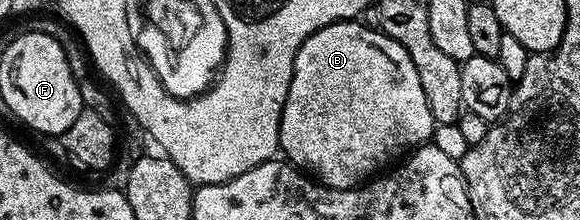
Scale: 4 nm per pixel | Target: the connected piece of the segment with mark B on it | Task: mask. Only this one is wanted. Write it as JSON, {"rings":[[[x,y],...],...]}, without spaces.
{"rings":[[[361,21],[332,23],[315,33],[311,33],[311,37],[307,37],[307,41],[303,41],[303,45],[299,45],[299,53],[295,53],[293,76],[291,77],[291,85],[287,89],[287,101],[283,105],[281,124],[279,125],[279,151],[294,167],[316,177],[327,187],[344,189],[364,184],[370,177],[384,172],[390,164],[400,160],[406,153],[428,144],[432,140],[429,138],[432,137],[433,130],[435,130],[431,105],[427,105],[427,93],[423,93],[419,73],[415,73],[415,61],[411,61],[407,49],[403,49],[403,45],[399,45],[399,41],[395,41],[390,35],[386,35],[384,31],[376,26],[373,27],[364,27]]]}

